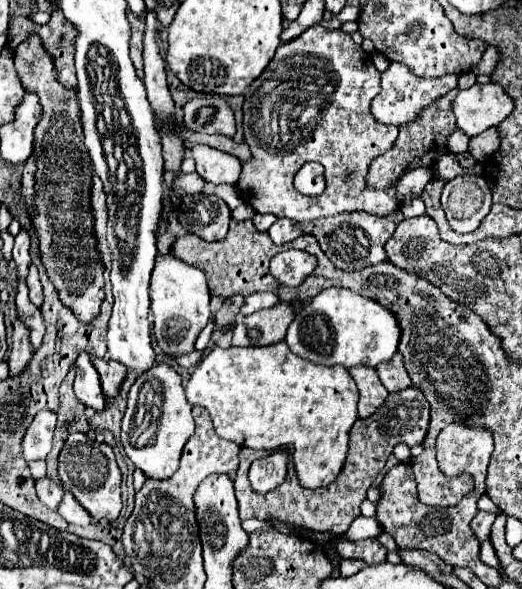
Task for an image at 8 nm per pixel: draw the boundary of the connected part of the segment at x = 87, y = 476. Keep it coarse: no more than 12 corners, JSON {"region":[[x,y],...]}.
{"region":[[71,433],[59,479],[93,519],[121,513],[121,471],[107,443]]}

